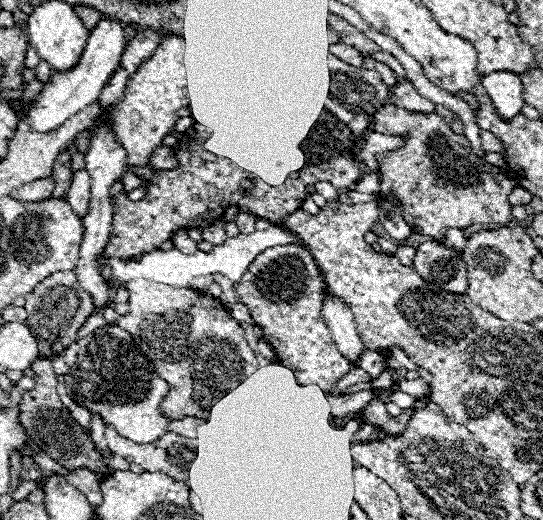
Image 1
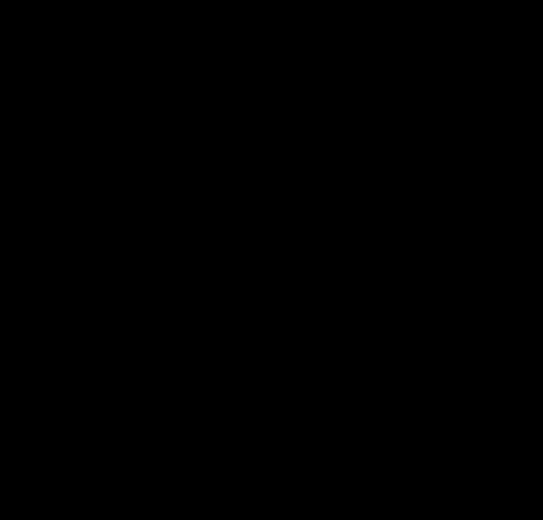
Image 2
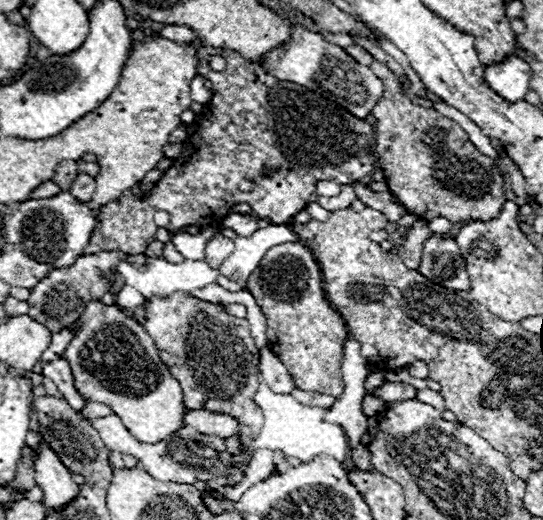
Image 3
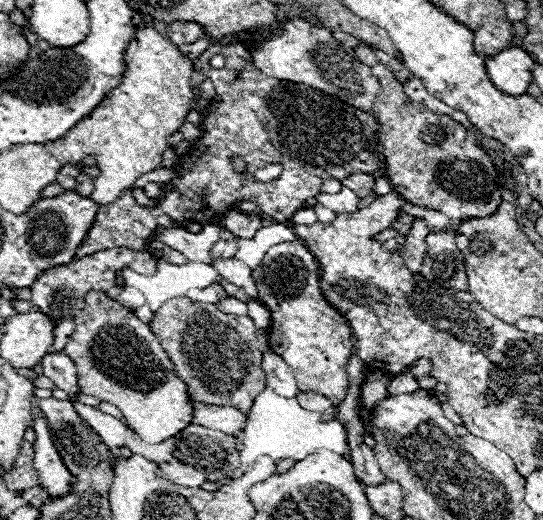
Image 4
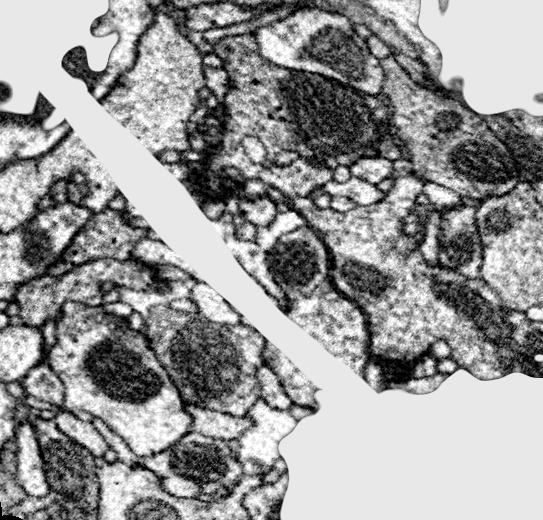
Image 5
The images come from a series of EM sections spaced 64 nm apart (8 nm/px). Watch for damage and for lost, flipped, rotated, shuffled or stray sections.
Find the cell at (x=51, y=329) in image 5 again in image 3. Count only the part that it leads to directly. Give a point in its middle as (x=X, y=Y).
(x=59, y=343)

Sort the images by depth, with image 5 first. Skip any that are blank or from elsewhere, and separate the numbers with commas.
5, 4, 3, 1

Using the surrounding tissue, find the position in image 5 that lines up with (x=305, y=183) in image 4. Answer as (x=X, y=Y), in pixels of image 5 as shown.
(x=316, y=172)

